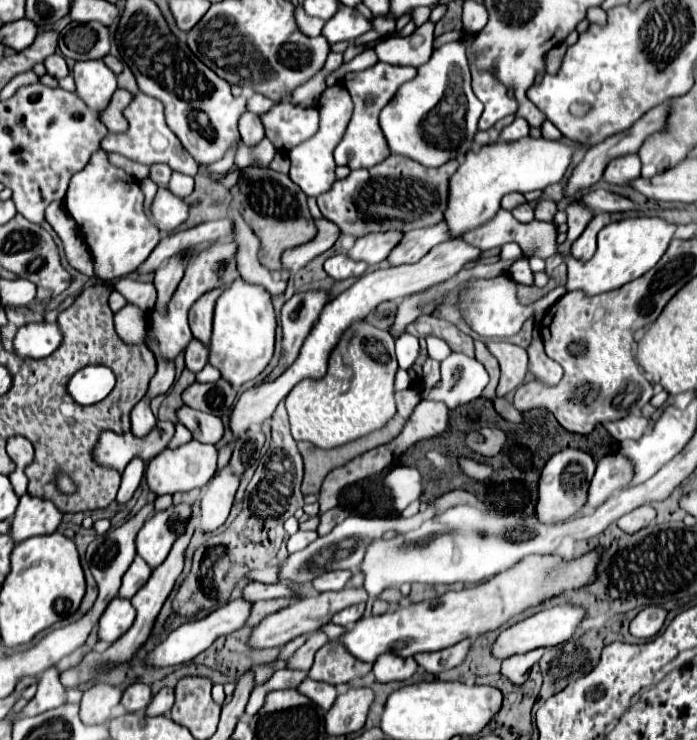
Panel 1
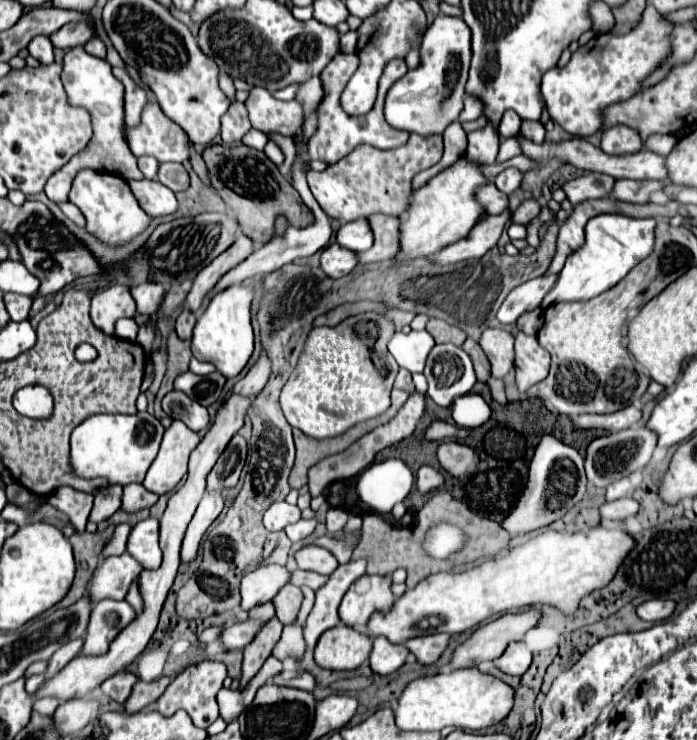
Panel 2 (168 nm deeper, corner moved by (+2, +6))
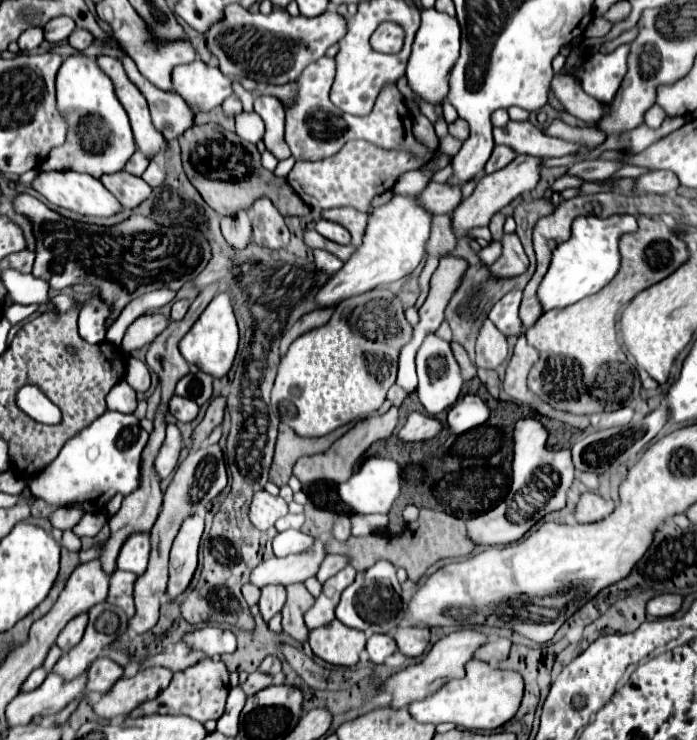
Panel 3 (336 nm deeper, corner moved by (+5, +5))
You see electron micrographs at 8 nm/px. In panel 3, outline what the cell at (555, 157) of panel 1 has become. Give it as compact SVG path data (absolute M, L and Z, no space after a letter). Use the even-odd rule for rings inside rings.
M394 195L386 205L376 207L368 215L368 227L364 229L362 243L354 249L342 269L328 279L328 285L324 285L320 293L316 293L320 309L334 307L346 297L362 295L366 291L384 287L392 281L398 281L400 277L410 275L426 255L424 245L430 235L430 219L432 215L426 209L420 209L414 197Z

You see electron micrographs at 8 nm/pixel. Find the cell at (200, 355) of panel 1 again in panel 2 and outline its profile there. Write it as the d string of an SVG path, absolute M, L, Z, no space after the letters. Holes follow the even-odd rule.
M187 308L181 312L181 316L177 318L177 336L179 336L181 340L185 340L185 342L191 340L195 320L197 320L197 316L195 316L193 312L189 312Z

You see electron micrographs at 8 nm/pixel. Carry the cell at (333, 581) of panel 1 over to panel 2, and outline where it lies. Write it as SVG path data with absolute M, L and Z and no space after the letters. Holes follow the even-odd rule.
M317 546L301 548L295 554L295 560L297 560L297 566L301 570L311 570L311 572L317 572L317 574L323 574L323 576L331 576L339 566L337 558L329 550L317 548Z

